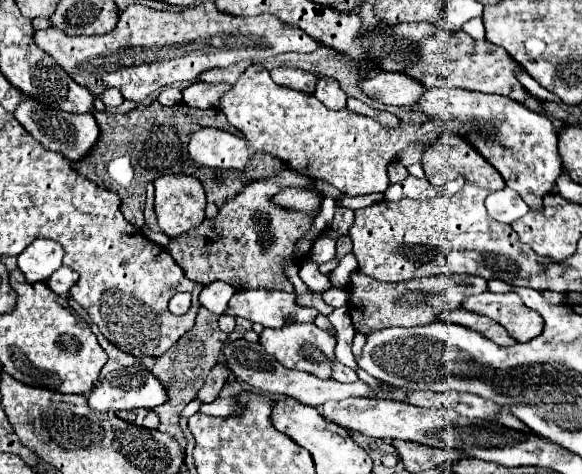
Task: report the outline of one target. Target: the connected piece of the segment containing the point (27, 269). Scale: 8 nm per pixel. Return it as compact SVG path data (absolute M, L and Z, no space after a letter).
M34 240L20 256L18 270L26 276L28 282L42 282L62 266L64 250L58 242L52 240Z

